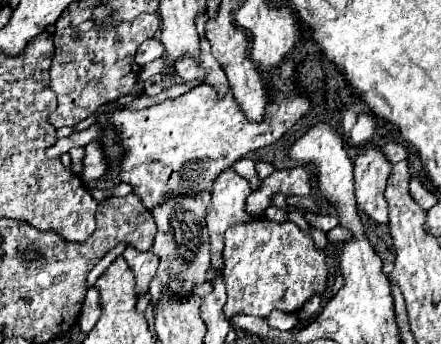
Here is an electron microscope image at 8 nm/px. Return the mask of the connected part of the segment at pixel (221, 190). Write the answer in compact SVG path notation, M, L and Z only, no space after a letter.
M226 169L214 179L212 203L206 213L206 227L210 235L210 265L214 271L224 267L222 249L224 249L224 231L232 223L250 221L252 217L244 211L246 197L250 195L250 185L244 177L238 177L234 169Z

